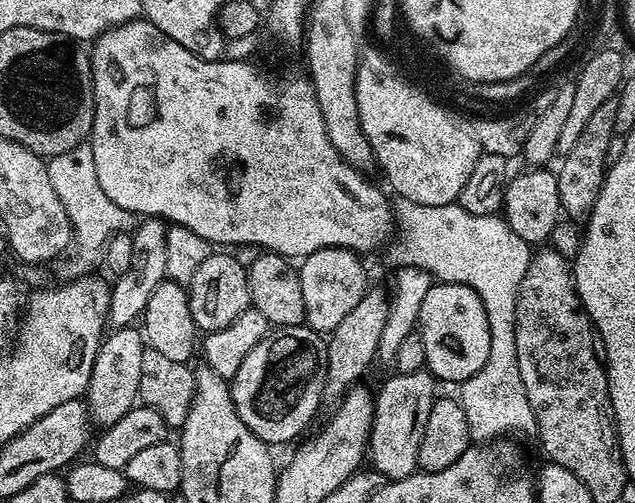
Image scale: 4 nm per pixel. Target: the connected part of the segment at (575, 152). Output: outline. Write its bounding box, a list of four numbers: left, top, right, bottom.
[556,97,618,223]

